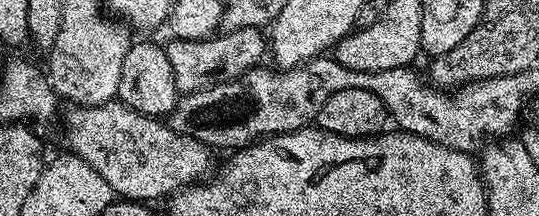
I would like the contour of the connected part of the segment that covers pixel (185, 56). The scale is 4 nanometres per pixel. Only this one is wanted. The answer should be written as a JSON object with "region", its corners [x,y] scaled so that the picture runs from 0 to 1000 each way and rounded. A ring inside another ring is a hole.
{"region":[[[482,130],[416,139],[375,194],[319,176],[314,199],[304,213],[304,236],[315,259],[315,319],[323,329],[323,389],[334,435],[434,370],[458,324],[477,319],[488,292],[482,282],[494,269],[494,157]]]}

